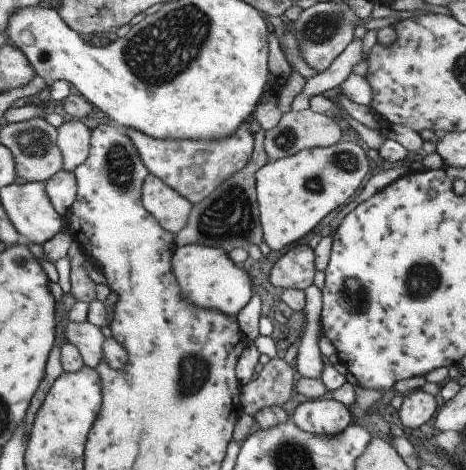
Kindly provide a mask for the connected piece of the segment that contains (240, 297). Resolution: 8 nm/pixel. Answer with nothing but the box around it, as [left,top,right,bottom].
[173,243,256,317]

